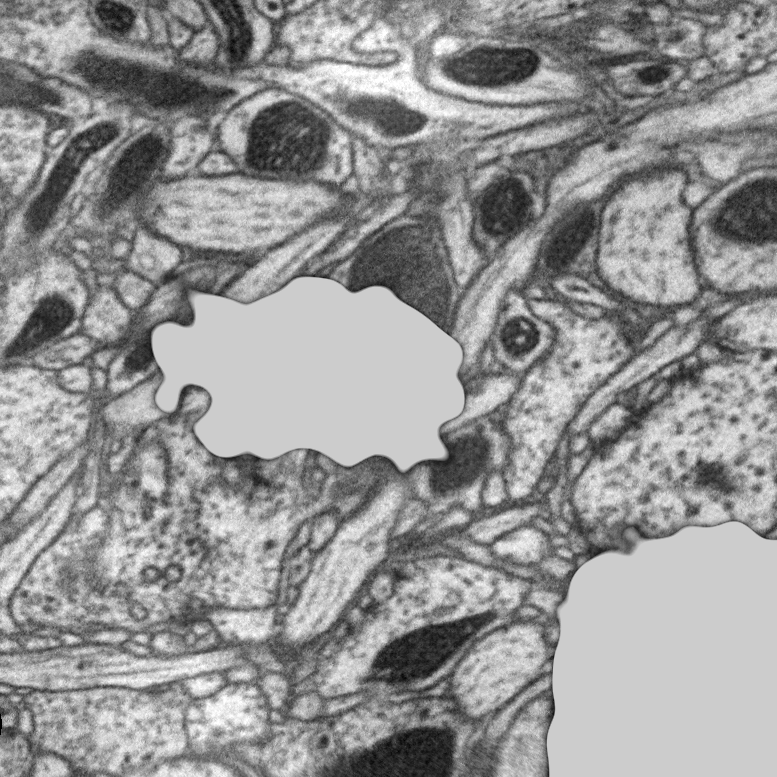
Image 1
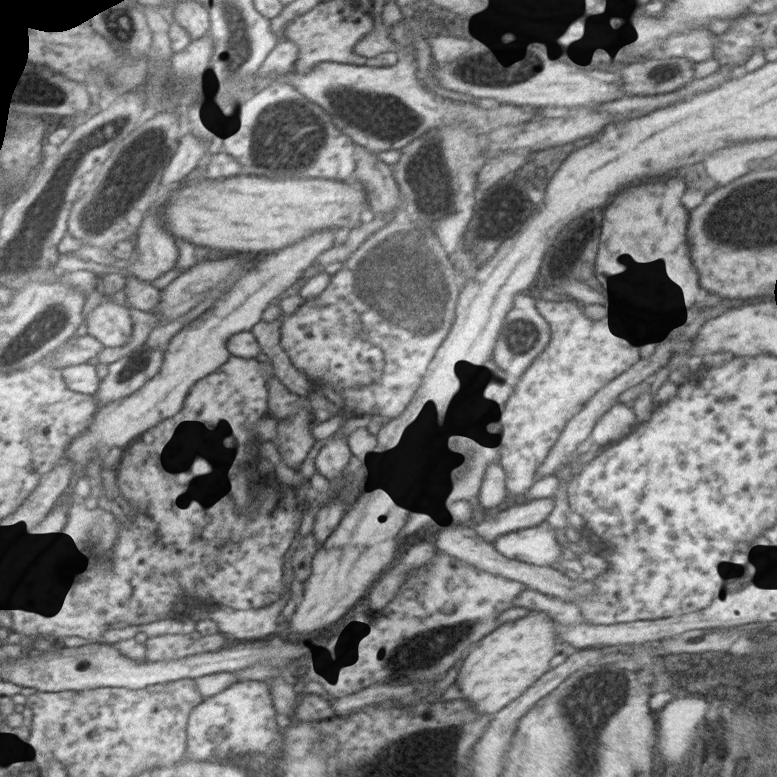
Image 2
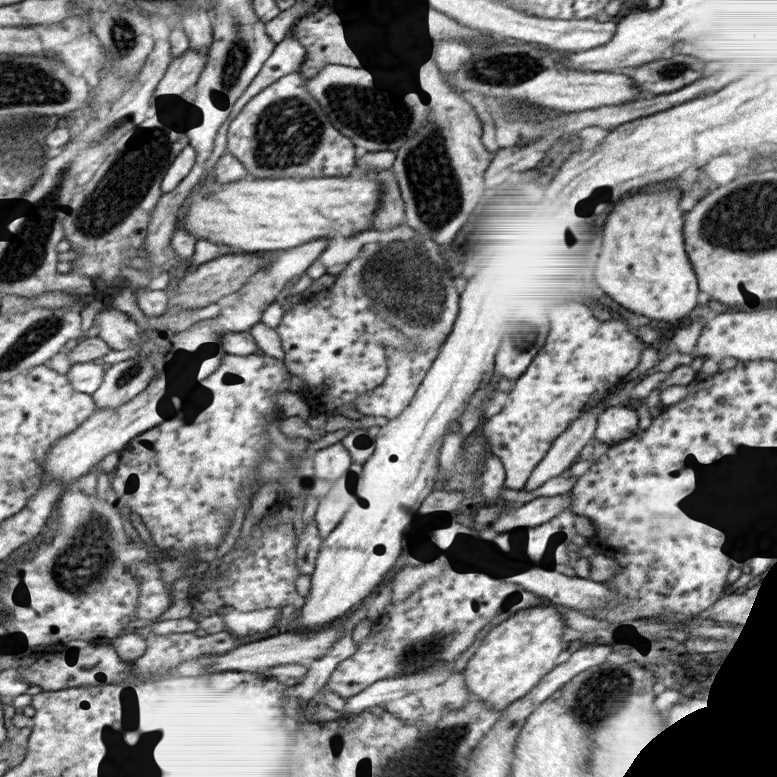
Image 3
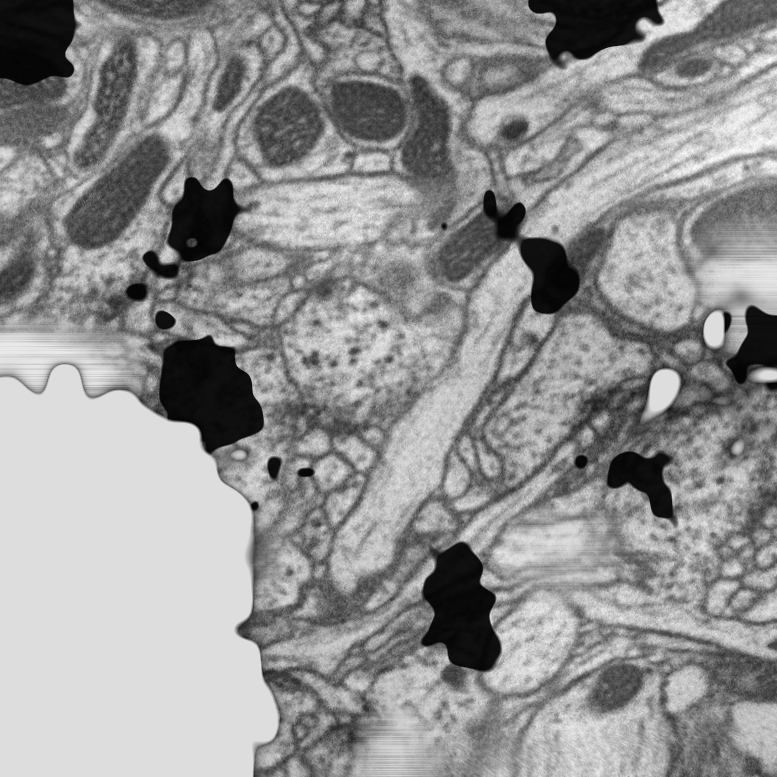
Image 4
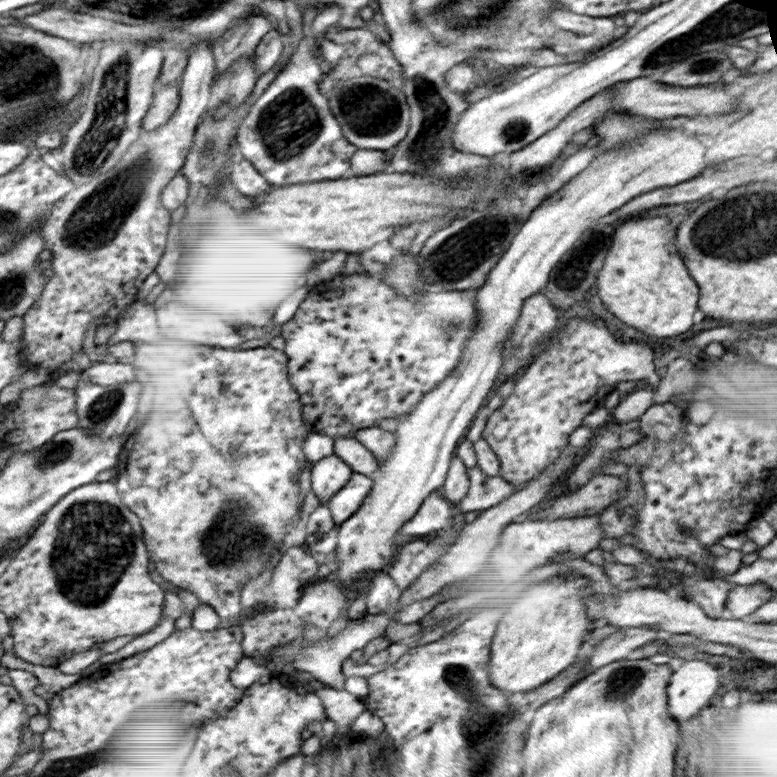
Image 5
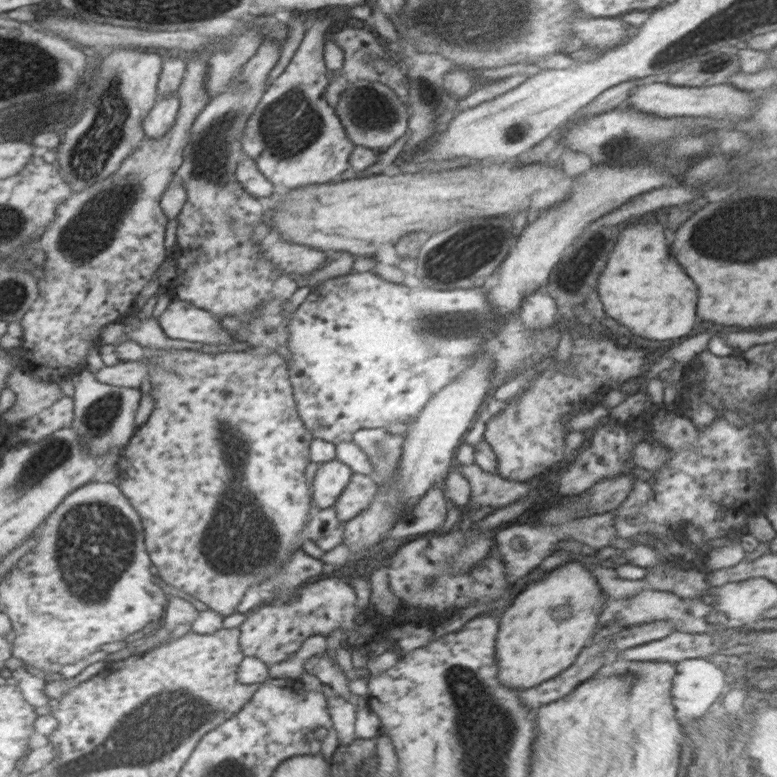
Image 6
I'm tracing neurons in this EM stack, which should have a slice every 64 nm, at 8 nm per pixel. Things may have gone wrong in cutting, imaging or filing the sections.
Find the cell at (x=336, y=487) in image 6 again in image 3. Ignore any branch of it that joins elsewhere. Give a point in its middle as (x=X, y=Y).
(x=331, y=463)

